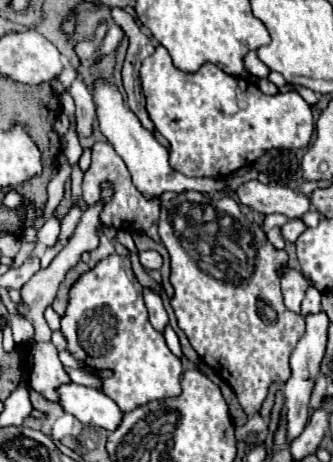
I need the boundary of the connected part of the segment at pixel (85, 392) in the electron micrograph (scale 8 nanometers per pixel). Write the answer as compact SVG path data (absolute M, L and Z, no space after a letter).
M72 382L72 384L60 384L56 392L60 392L58 404L62 406L62 410L76 416L84 424L114 430L122 422L122 412L116 406L116 402L96 388Z

